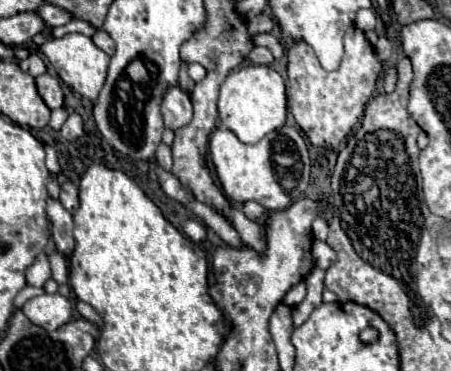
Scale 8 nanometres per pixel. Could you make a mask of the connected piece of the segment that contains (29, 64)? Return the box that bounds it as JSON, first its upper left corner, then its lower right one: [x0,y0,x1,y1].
[20,55,46,77]

